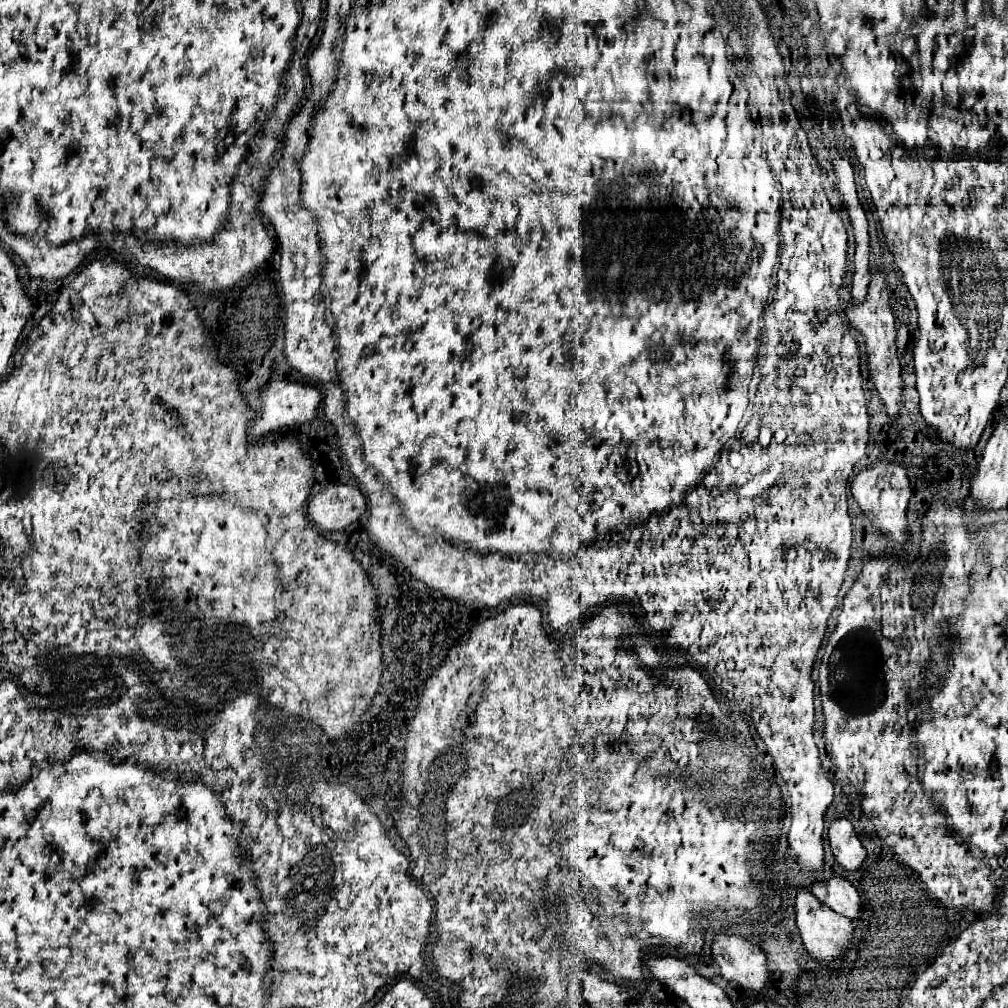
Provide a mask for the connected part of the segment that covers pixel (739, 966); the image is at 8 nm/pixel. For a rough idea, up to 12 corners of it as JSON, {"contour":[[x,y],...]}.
{"contour":[[717,935],[713,961],[727,981],[757,995],[767,957],[737,935]]}

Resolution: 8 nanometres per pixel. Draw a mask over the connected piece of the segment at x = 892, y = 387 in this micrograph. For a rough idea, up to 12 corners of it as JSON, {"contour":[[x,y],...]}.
{"contour":[[871,269],[863,305],[847,305],[865,337],[867,369],[887,415],[901,411],[901,365],[885,275]]}

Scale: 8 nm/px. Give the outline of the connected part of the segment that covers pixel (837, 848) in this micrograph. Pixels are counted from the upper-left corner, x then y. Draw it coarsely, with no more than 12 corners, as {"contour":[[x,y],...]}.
{"contour":[[847,819],[831,821],[829,845],[847,871],[861,869],[867,851]]}

